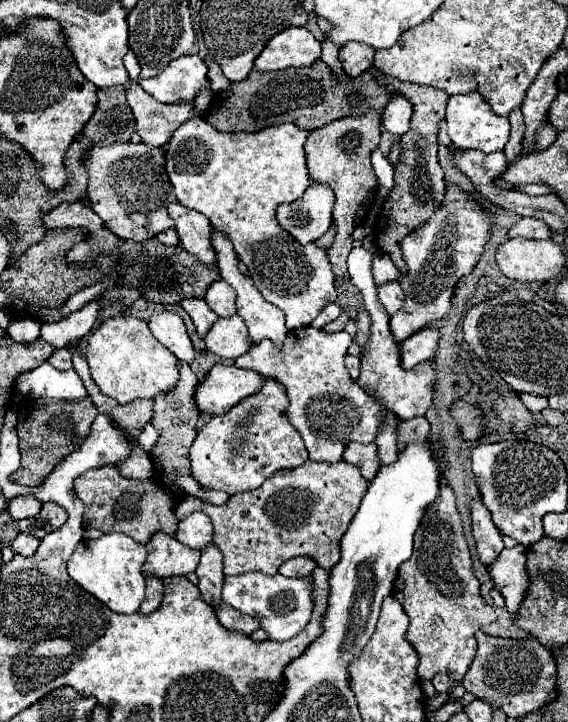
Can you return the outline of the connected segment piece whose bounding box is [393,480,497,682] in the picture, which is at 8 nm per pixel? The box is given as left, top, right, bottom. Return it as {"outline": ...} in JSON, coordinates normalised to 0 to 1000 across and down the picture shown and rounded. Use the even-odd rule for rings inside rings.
{"outline":[[[776,665],[776,687],[752,704],[748,720],[741,723],[741,731],[731,740],[731,765],[717,778],[706,781],[699,792],[699,803],[692,809],[692,825],[706,834],[713,850],[720,853],[717,884],[738,906],[738,925],[734,925],[738,936],[752,939],[773,931],[794,931],[812,945],[840,900],[836,875],[847,867],[864,864],[875,853],[871,853],[871,845],[850,831],[843,820],[843,803],[833,795],[822,748],[819,748],[812,717],[801,701],[801,684],[780,665]]]}

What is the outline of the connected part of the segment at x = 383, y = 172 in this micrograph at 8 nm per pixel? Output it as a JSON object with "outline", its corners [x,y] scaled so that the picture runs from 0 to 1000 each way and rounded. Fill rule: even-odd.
{"outline":[[[667,205],[653,213],[653,227],[657,227],[660,241],[664,241],[664,249],[667,249],[664,277],[678,277],[681,269],[685,269],[685,263],[692,260],[692,235],[688,235],[688,227],[685,227],[685,222],[671,213]]]}

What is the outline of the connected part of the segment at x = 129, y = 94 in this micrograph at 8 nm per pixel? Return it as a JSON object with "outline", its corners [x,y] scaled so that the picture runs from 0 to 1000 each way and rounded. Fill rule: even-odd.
{"outline":[[[231,69],[220,75],[217,86],[220,86],[220,94],[224,94],[231,112],[227,125],[222,126],[224,144],[227,144],[231,152],[234,152],[234,161],[238,161],[238,169],[241,169],[241,183],[245,183],[245,188],[248,188],[248,194],[252,194],[255,199],[287,202],[287,199],[298,197],[301,186],[305,186],[322,169],[329,169],[329,166],[336,166],[338,163],[354,163],[361,158],[350,157],[343,161],[340,145],[335,143],[283,144],[283,141],[273,141],[243,115],[248,91]]]}

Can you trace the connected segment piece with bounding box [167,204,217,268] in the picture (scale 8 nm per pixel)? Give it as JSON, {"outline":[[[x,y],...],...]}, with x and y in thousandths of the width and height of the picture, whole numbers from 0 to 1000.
{"outline":[[[298,283],[294,294],[312,310],[308,319],[315,324],[319,341],[333,352],[347,355],[347,360],[354,360],[354,366],[368,366],[368,371],[382,371],[382,352],[371,343],[368,305],[350,294],[326,288],[322,283]]]}

